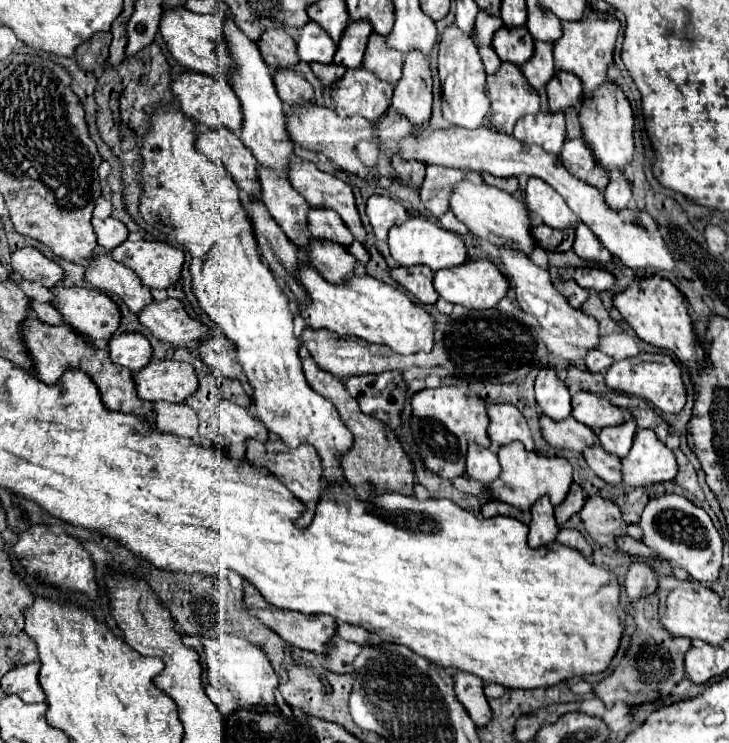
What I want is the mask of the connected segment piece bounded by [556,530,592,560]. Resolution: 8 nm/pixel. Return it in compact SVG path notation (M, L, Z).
M560 530L556 540L560 544L564 544L564 546L570 546L570 548L578 550L584 558L588 558L588 560L592 558L592 548L590 548L590 544L584 540L584 536L578 530Z

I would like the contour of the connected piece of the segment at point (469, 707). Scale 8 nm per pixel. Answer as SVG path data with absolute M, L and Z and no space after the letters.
M456 672L454 690L456 690L456 698L466 708L466 712L476 722L476 726L486 726L490 722L492 712L482 690L482 680L474 678L468 672Z

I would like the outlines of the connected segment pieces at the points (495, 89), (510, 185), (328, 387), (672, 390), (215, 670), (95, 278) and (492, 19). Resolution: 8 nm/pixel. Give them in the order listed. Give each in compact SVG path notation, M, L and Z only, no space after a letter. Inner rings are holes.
M502 64L494 76L488 76L486 94L492 104L490 124L506 134L512 134L514 124L522 116L538 114L540 108L538 94L514 64Z
M484 174L482 180L484 180L486 184L490 184L490 186L496 186L496 188L508 192L508 194L514 194L514 192L518 190L518 178L514 178L514 176L512 176L512 178L496 178L496 176Z
M312 356L302 358L302 368L304 368L304 374L306 374L306 380L308 380L310 388L314 388L324 398L332 400L332 404L336 406L342 422L354 434L354 444L346 454L340 456L342 458L340 466L344 470L346 480L350 482L350 486L360 496L360 500L366 500L372 490L376 490L376 492L400 492L400 494L410 496L412 486L416 484L414 468L412 468L412 462L410 462L408 454L404 452L400 440L392 432L392 428L386 426L384 422L376 420L374 416L366 416L358 408L358 402L346 392L344 382L340 378L336 378L334 374L318 368L318 364L312 360Z
M638 354L636 358L626 358L620 362L614 362L608 372L604 374L606 386L614 392L622 392L628 396L638 396L646 400L650 406L666 412L676 414L686 404L686 390L682 384L682 372L680 366L668 356L668 354Z
M220 634L220 636L200 636L200 642L206 650L206 664L208 664L208 682L216 688L224 686L232 692L232 696L238 698L242 708L252 708L252 710L264 710L264 706L256 704L274 704L274 694L272 690L278 686L278 678L272 670L270 660L264 656L264 652L248 642L242 636L234 634Z
M96 256L94 264L94 270L86 270L86 280L106 294L118 294L130 312L140 314L142 308L154 300L150 288L124 264L114 262L110 256Z
M484 12L478 14L476 20L476 46L490 46L494 32L502 26L502 20L498 16L484 16Z

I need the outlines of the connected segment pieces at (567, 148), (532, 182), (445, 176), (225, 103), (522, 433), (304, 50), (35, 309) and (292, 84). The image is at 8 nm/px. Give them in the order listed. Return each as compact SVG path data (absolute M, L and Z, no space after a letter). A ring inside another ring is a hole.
M582 138L566 140L566 144L560 152L560 160L562 160L564 168L570 174L574 174L578 180L582 180L586 184L592 184L600 192L606 190L606 186L610 182L608 172L594 160L590 148L586 148Z
M530 178L526 186L526 208L530 214L536 214L546 226L556 230L576 228L580 224L578 216L570 210L570 206L558 196L554 188L550 188L544 180Z
M438 166L426 168L426 178L420 188L420 198L426 210L430 210L434 218L440 218L444 212L448 212L450 188L458 180L462 180L464 174L466 172L454 172L450 168L438 168Z
M188 70L188 72L182 72L182 74L172 78L170 90L172 90L176 102L180 104L180 110L186 116L196 118L198 122L202 122L206 126L220 124L220 126L230 128L230 130L238 130L242 126L240 100L238 100L238 96L230 88L230 84L222 76L214 78L214 76L208 76L208 74L198 74L198 72Z
M494 404L488 406L488 416L490 416L490 426L488 426L488 436L494 444L504 446L510 442L522 442L524 448L530 452L534 450L534 440L530 434L530 428L526 424L526 418L522 412L512 406L512 404Z
M308 22L306 26L300 28L300 36L298 36L300 62L330 64L334 52L336 52L336 46L330 44L330 36L326 36L326 32L318 28L318 24Z
M32 298L30 300L30 312L32 312L32 316L40 318L42 322L48 322L48 324L64 324L60 312L52 304L42 304L42 302L38 302L38 300Z
M276 68L272 70L272 80L278 96L288 104L300 104L312 100L312 86L294 70L294 68Z

